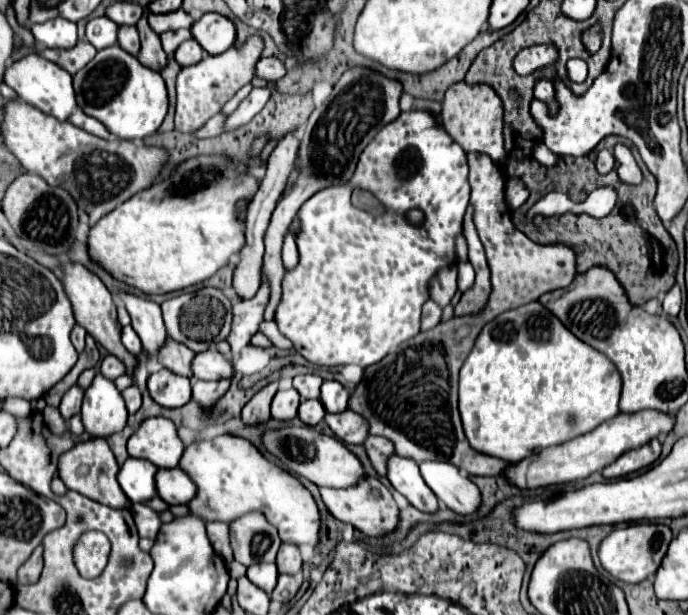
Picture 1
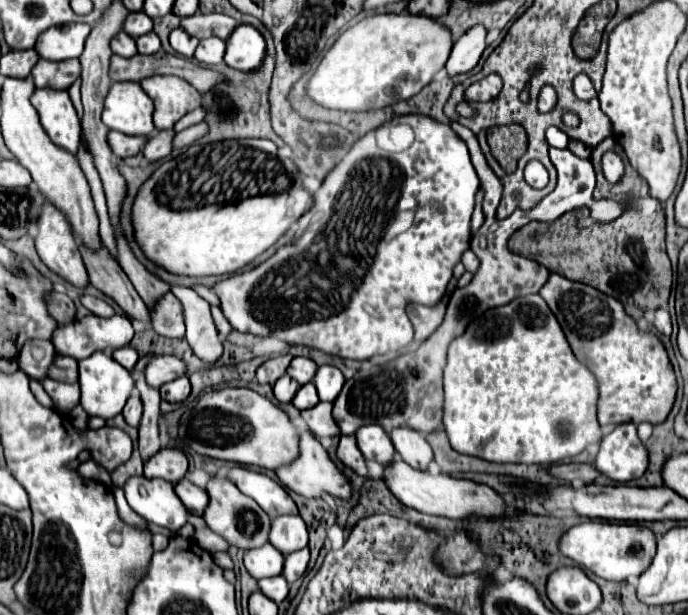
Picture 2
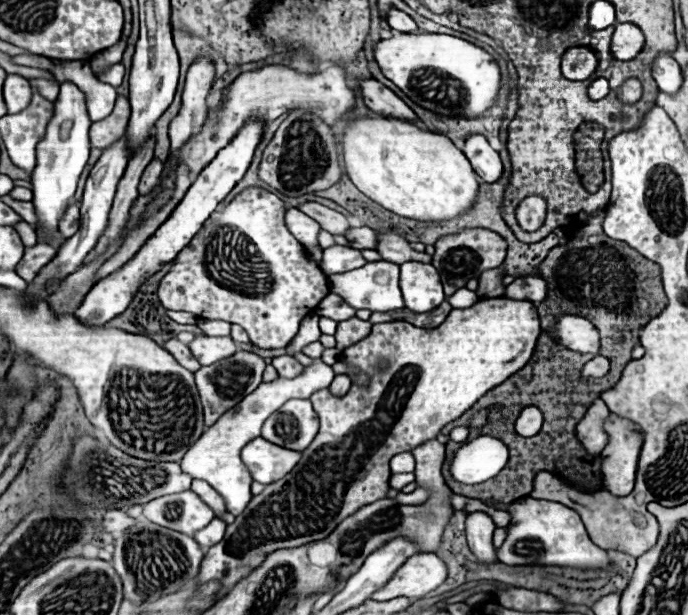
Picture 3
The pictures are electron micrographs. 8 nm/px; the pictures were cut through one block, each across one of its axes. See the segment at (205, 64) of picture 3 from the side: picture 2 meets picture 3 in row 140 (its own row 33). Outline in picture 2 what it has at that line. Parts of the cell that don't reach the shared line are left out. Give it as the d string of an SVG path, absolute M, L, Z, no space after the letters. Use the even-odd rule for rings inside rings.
M176 28L176 30L172 30L172 34L170 34L170 46L172 46L178 54L182 54L182 56L186 56L186 58L192 58L192 56L194 56L194 50L196 50L196 46L198 46L198 38L192 38L192 36L188 36L186 32L182 32L182 28Z

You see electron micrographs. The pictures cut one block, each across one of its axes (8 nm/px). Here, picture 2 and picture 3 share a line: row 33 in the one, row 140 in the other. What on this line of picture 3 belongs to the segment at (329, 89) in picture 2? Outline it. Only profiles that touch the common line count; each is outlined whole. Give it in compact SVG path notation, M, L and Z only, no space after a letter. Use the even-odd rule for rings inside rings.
M372 114L352 120L342 142L346 172L356 188L402 218L442 222L466 214L476 204L480 180L466 156L442 134Z

